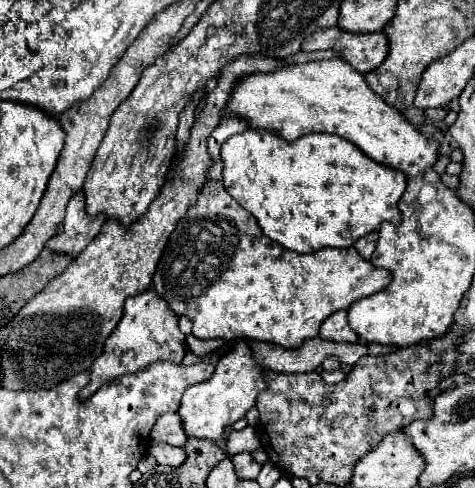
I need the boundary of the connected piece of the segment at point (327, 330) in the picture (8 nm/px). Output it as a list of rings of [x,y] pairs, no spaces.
[[[336,311],[332,313],[322,325],[318,337],[324,337],[326,341],[336,341],[336,343],[356,343],[358,337],[352,329],[348,329],[346,321],[346,311]]]

